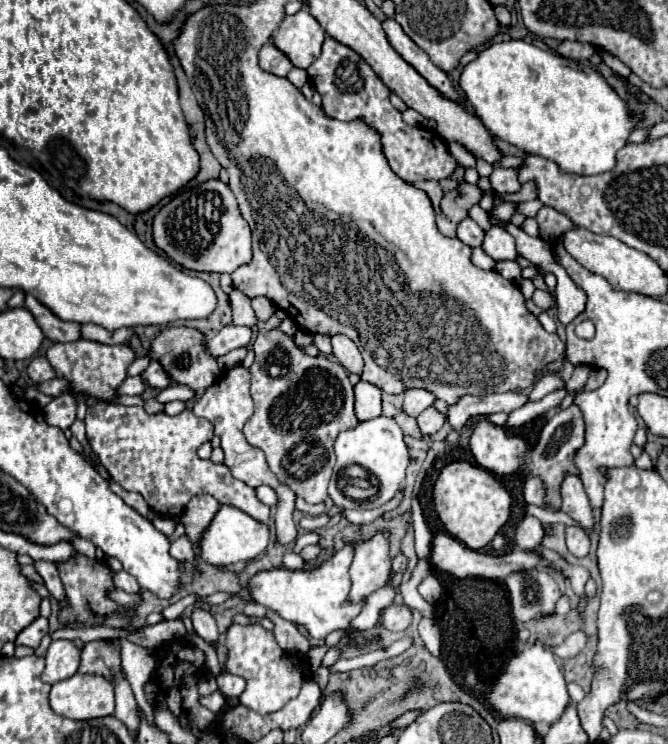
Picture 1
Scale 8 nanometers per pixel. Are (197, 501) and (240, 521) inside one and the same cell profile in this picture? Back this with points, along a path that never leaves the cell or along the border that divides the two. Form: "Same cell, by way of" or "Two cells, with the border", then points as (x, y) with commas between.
Two cells, with the border (200, 560), (201, 541), (204, 537), (204, 532), (208, 530), (221, 505)

